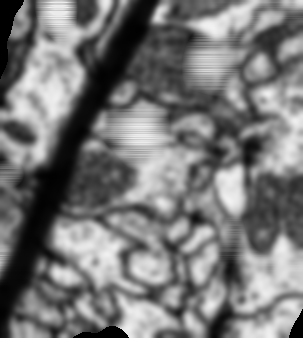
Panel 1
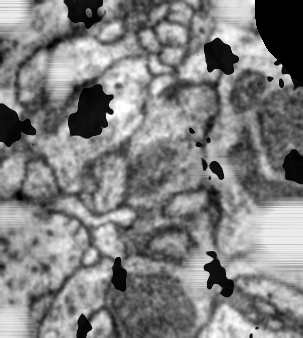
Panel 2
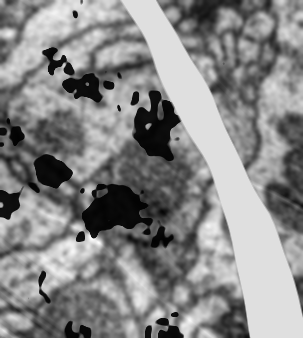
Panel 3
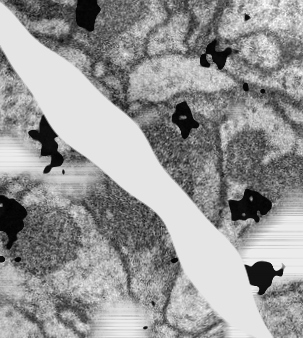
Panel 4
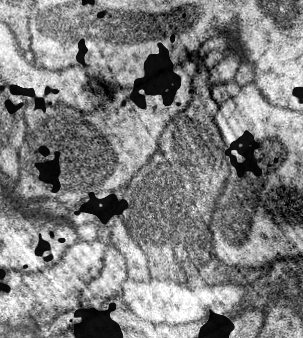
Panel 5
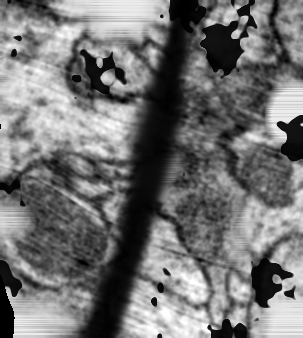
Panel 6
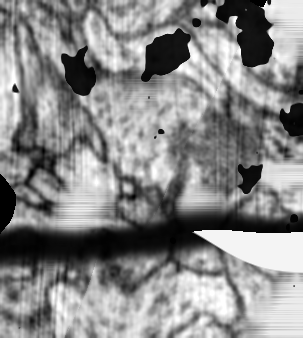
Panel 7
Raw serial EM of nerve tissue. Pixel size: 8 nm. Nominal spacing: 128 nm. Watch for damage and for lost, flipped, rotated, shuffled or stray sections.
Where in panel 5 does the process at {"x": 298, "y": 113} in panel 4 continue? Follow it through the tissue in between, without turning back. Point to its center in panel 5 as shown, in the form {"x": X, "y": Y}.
{"x": 161, "y": 302}

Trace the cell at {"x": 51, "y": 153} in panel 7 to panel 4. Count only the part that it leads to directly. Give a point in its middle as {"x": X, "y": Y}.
{"x": 15, "y": 99}

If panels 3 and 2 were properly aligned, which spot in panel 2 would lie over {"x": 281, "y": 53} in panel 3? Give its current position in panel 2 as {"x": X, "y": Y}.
{"x": 213, "y": 30}

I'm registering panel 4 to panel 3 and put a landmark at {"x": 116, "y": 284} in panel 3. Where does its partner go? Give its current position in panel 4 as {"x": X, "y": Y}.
{"x": 134, "y": 74}

